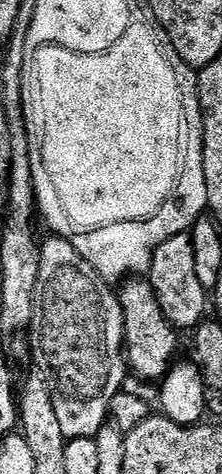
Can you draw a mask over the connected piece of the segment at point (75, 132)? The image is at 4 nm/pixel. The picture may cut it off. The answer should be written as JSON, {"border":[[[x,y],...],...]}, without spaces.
{"border":[[[139,21],[133,23],[108,56],[72,56],[72,52],[56,52],[56,48],[36,52],[36,56],[28,60],[28,76],[22,74],[22,103],[25,100],[28,100],[28,114],[24,120],[32,120],[32,124],[36,124],[36,132],[40,132],[40,140],[44,140],[44,160],[48,160],[48,172],[52,172],[52,181],[59,189],[60,200],[63,200],[68,216],[76,223],[95,225],[111,220],[133,219],[135,216],[151,217],[158,214],[161,206],[171,198],[177,183],[176,136],[180,136],[180,92],[176,92],[172,68],[164,64],[164,56],[160,56],[160,48],[156,48],[156,40],[152,40],[152,32],[148,32],[144,24]]]}

